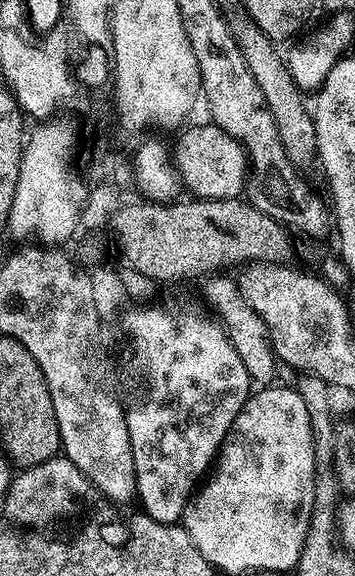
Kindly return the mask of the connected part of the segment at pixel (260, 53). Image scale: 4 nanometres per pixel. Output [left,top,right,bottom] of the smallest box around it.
[239,30,318,171]

